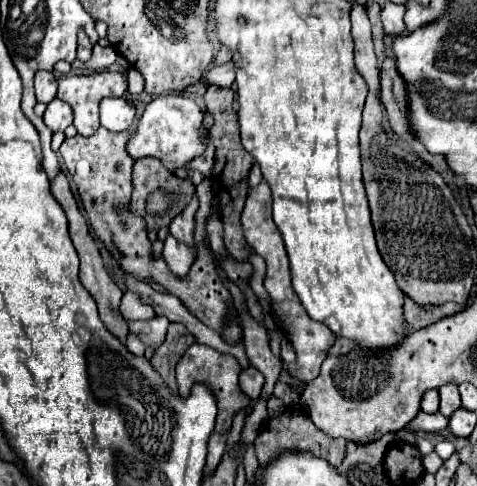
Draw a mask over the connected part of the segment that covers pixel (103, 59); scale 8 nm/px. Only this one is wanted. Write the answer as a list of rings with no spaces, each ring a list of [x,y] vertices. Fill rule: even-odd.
[[[94,46],[92,50],[92,58],[88,62],[72,62],[72,68],[84,68],[84,70],[104,70],[110,64],[114,64],[116,60],[116,52],[114,48],[102,48],[102,46]]]

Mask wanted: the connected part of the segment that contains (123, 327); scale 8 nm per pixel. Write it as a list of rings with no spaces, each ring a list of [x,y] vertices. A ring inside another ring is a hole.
[[[58,174],[56,180],[52,180],[52,196],[60,202],[60,206],[64,208],[66,216],[68,216],[68,224],[70,224],[70,238],[76,246],[76,252],[80,256],[80,282],[82,286],[88,290],[88,294],[94,298],[96,306],[98,306],[98,314],[100,314],[100,320],[102,324],[122,342],[126,344],[126,336],[128,336],[128,324],[126,320],[122,318],[120,314],[120,300],[122,300],[122,290],[112,282],[112,278],[108,276],[108,272],[104,270],[104,264],[102,264],[102,258],[100,258],[100,252],[88,232],[88,226],[86,226],[86,220],[84,216],[80,214],[78,210],[78,204],[70,192],[70,184],[68,184],[68,178],[64,174]]]

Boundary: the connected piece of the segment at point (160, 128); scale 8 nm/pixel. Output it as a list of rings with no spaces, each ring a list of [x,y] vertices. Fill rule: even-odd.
[[[182,94],[158,96],[146,106],[140,124],[132,140],[128,142],[128,154],[132,158],[146,158],[146,156],[158,158],[170,172],[174,172],[186,162],[190,162],[194,156],[204,152],[206,132],[202,128],[202,120],[204,120],[204,112],[192,98]]]

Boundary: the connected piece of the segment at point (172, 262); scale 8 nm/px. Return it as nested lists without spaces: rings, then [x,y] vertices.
[[[172,234],[166,236],[164,240],[164,260],[168,260],[168,266],[174,270],[174,274],[186,274],[196,258],[196,246],[190,248],[182,242],[178,242]]]

